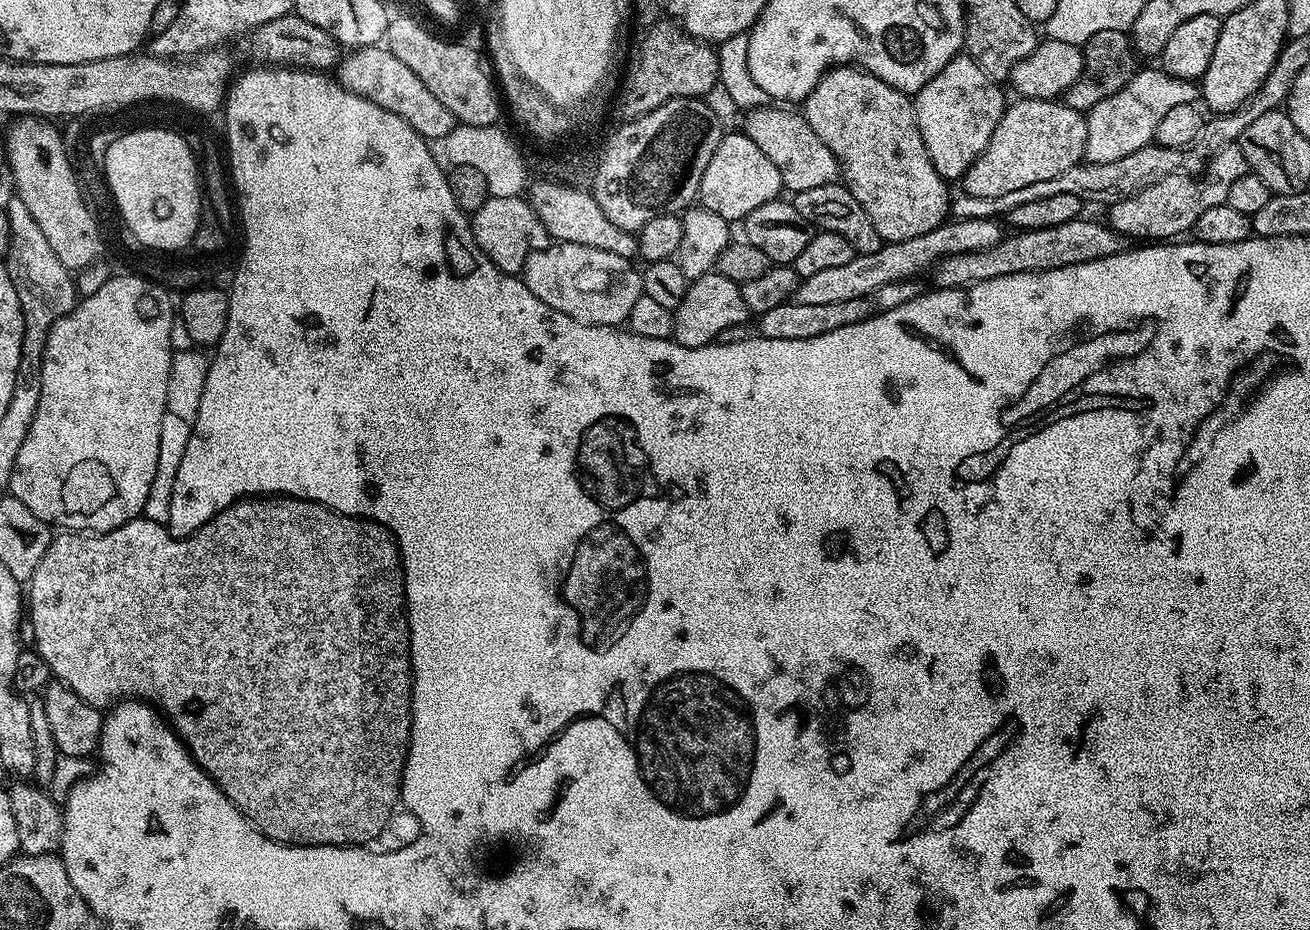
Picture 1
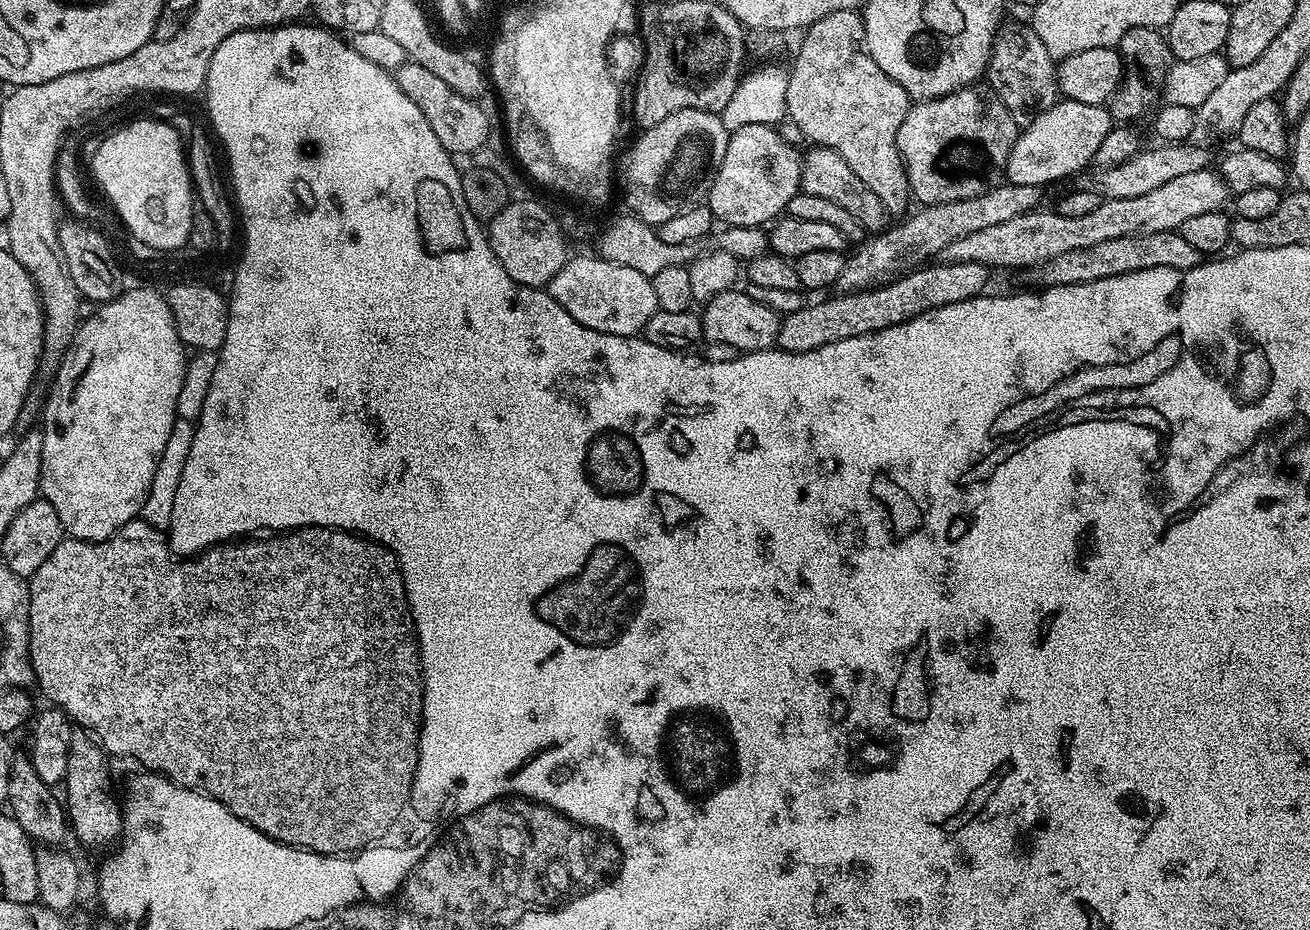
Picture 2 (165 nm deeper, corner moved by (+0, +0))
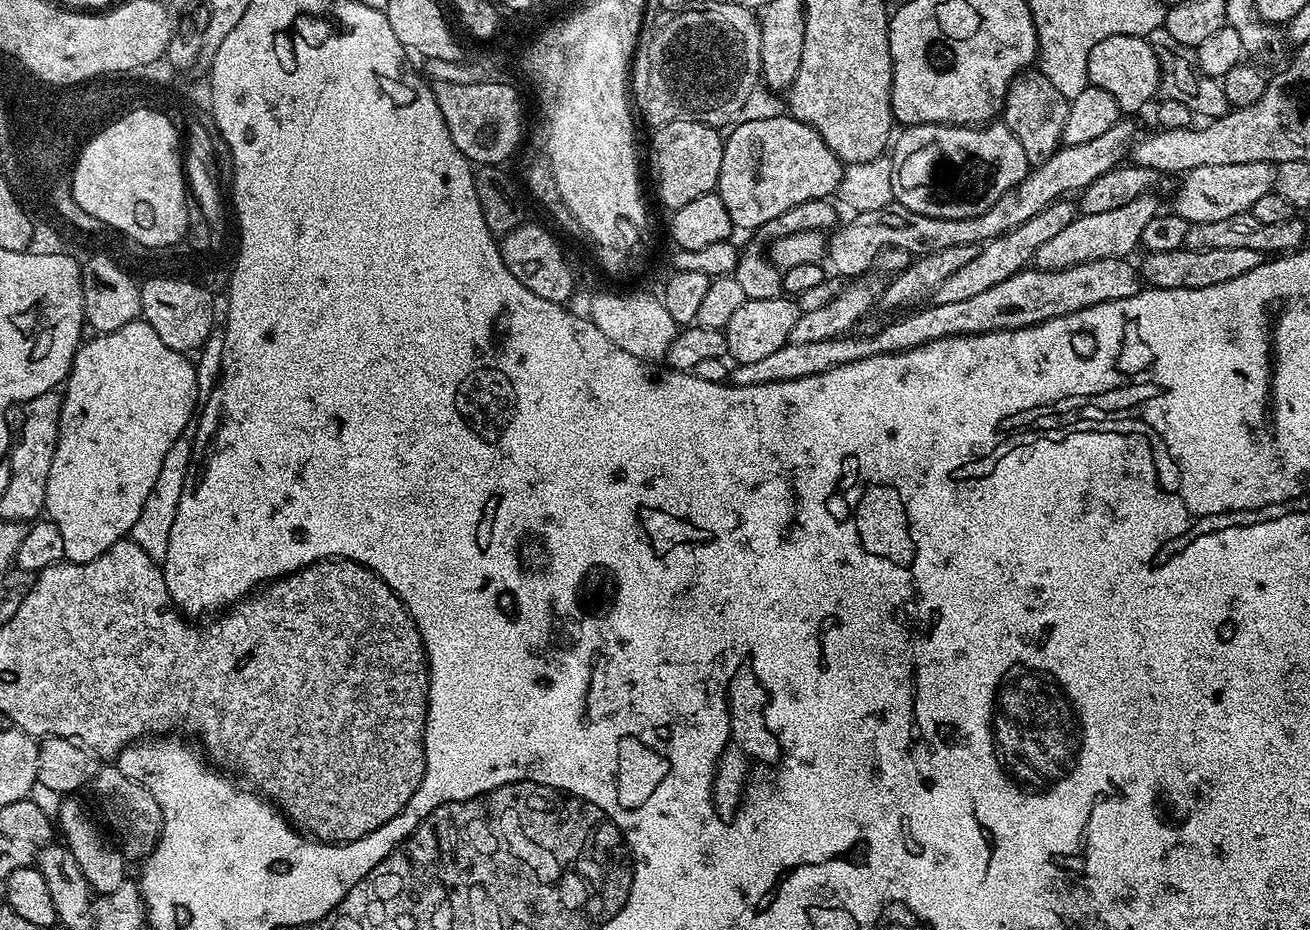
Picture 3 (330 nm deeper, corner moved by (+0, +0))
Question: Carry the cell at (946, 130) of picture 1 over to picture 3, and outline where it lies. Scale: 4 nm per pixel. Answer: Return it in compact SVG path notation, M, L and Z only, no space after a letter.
M909 124L901 127L900 137L898 132L890 148L895 203L912 212L938 218L980 216L990 210L1002 194L1021 184L1030 171L1028 155L1007 124L991 124Z

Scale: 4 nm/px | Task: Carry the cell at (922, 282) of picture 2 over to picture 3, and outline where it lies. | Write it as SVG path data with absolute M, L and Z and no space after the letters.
M1068 202L1052 204L1034 218L1027 220L1025 224L1019 224L1012 231L1003 232L998 238L988 241L981 247L976 258L966 262L961 269L950 273L935 286L935 303L966 302L966 298L974 298L974 294L982 294L982 290L990 290L990 286L998 286L998 282L1004 282L1014 273L1029 267L1036 259L1036 251L1046 242L1050 242L1050 238L1054 238L1054 234L1062 234L1062 230L1066 230L1066 226L1070 226L1072 220L1076 219L1077 205L1064 203Z

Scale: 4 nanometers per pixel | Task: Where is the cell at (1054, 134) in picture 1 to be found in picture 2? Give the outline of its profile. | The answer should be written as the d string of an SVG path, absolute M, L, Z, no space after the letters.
M1063 98L1057 99L1056 104L1050 106L1050 110L1046 110L1036 116L1017 135L1008 159L1007 183L1040 188L1045 186L1044 184L1052 184L1055 180L1064 180L1067 176L1072 176L1075 172L1082 171L1084 167L1089 167L1092 164L1092 159L1098 150L1098 146L1102 146L1102 138L1106 138L1106 134L1110 134L1113 126L1112 115L1110 115L1105 105L1087 104L1086 102Z

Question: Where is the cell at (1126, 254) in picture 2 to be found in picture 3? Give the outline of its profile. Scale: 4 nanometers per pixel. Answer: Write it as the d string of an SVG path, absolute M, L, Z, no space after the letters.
M1175 248L1161 252L1143 253L1144 261L1139 261L1138 268L1143 279L1153 288L1201 288L1202 286L1218 286L1218 282L1230 282L1234 278L1242 278L1242 274L1250 274L1254 266L1263 264L1265 253L1258 250L1227 248L1222 250L1206 250L1205 248Z

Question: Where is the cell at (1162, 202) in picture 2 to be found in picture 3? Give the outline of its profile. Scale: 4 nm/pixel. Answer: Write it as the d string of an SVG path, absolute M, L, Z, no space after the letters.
M1235 164L1234 166L1198 166L1187 173L1180 184L1180 193L1176 196L1175 215L1188 221L1189 225L1202 222L1218 222L1218 218L1230 218L1239 212L1248 212L1258 198L1262 198L1274 188L1274 168L1271 164Z

